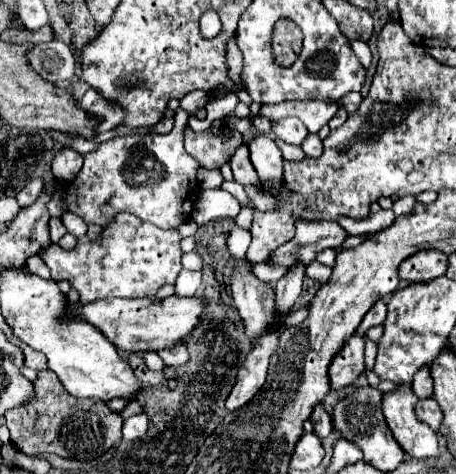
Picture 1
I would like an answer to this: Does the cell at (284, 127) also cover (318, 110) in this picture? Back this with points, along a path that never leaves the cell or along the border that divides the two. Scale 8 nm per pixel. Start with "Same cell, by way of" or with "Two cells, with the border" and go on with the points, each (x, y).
Two cells, with the border (272, 121), (282, 117), (294, 116), (300, 118), (305, 123), (305, 126), (307, 127), (307, 130), (310, 133)

